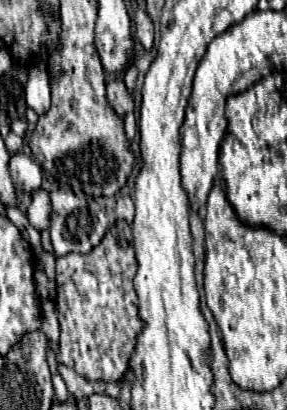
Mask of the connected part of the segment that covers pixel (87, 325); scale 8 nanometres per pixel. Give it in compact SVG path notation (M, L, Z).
M113 230L105 234L105 240L93 248L89 254L69 254L57 258L57 312L61 324L61 340L57 362L71 366L87 380L101 380L101 382L117 382L123 380L129 368L129 356L137 344L137 336L141 334L141 318L137 316L137 294L133 288L133 278L137 270L135 250L129 244L127 250L119 246Z

